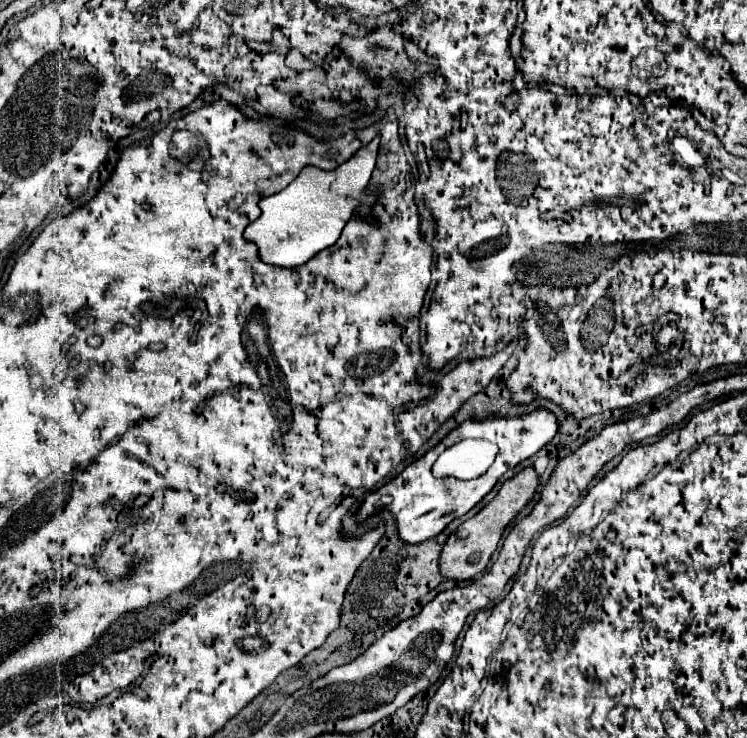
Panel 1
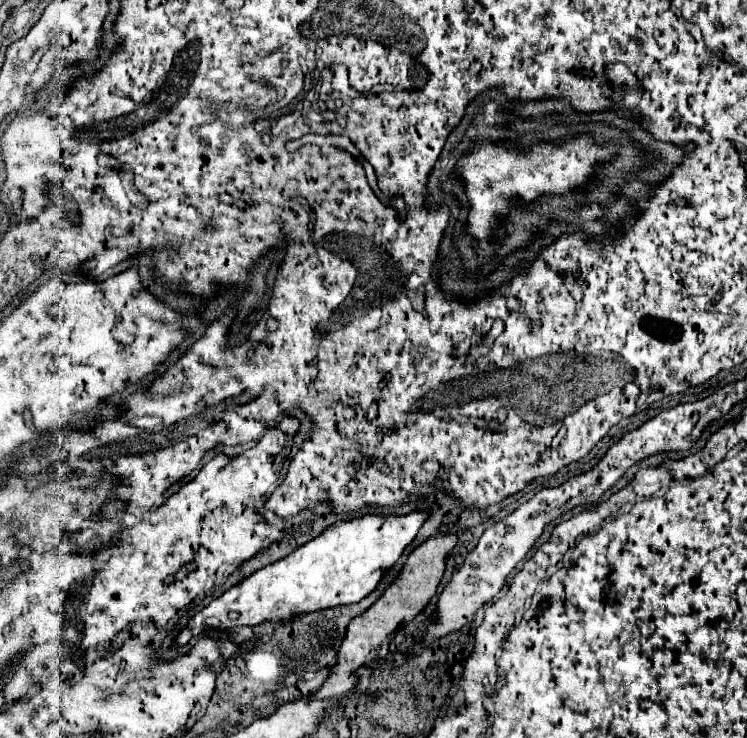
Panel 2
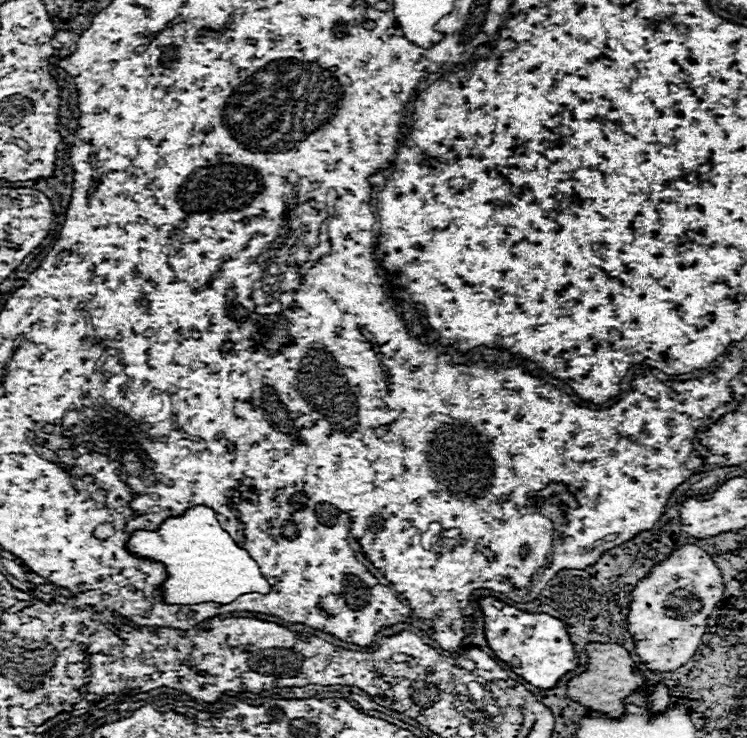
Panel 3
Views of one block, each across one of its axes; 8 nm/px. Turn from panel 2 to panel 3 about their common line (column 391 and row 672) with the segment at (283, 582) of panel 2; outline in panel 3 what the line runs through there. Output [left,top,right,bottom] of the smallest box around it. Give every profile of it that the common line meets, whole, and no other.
[480,598,580,690]

